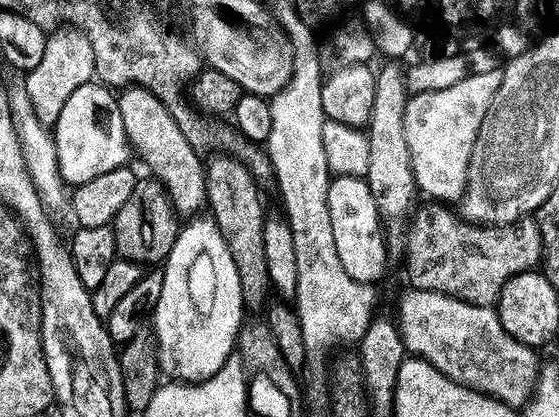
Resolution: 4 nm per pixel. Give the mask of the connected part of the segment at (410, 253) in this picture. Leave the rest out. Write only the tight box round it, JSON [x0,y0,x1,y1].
[403,206,543,308]

